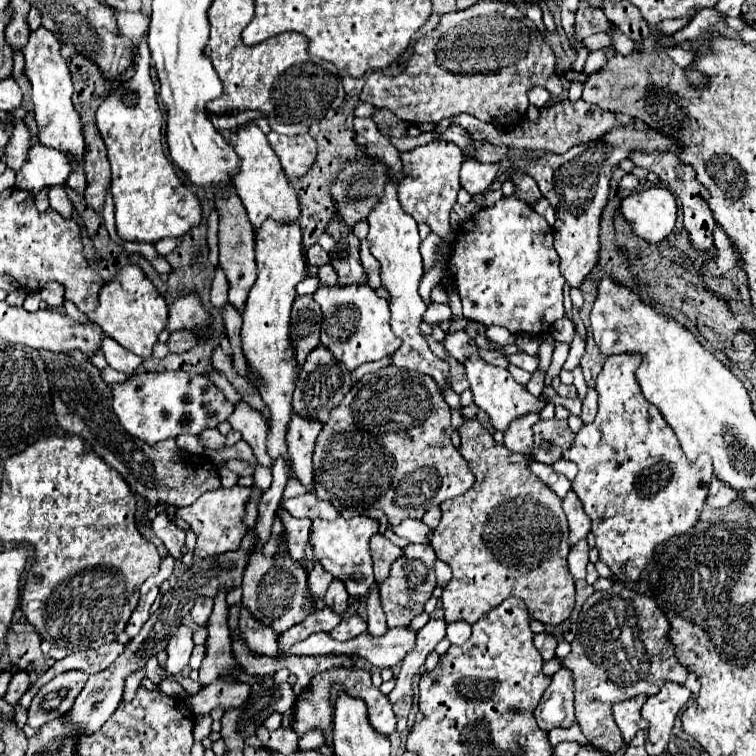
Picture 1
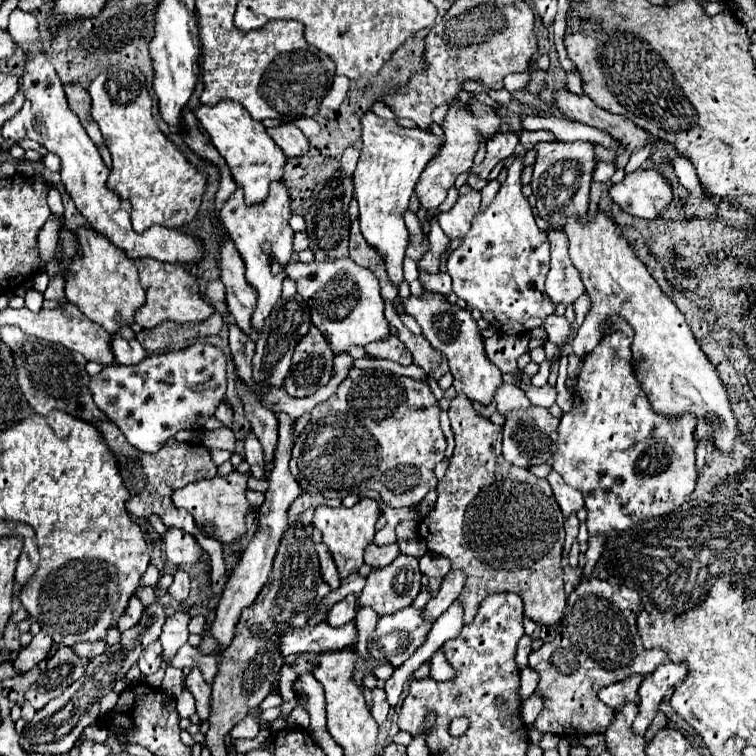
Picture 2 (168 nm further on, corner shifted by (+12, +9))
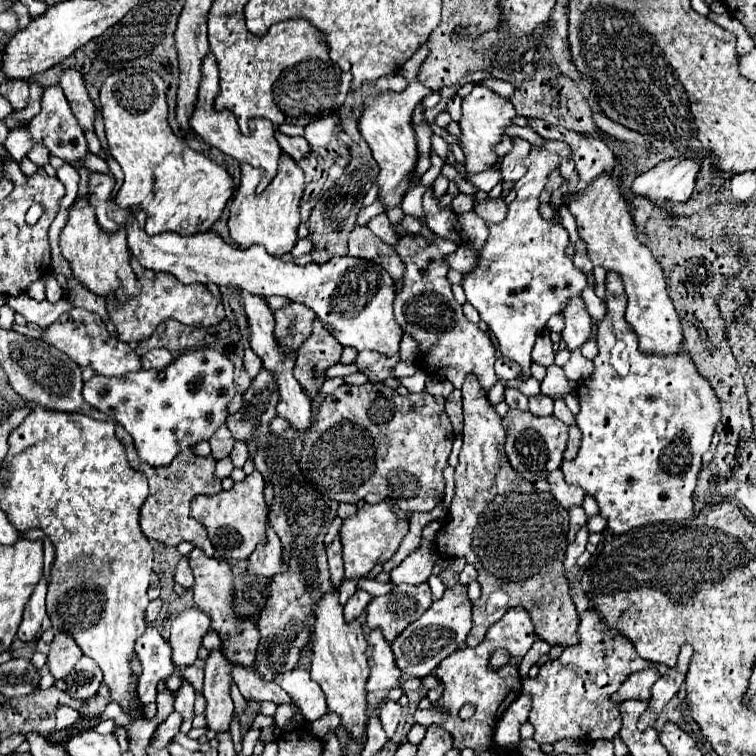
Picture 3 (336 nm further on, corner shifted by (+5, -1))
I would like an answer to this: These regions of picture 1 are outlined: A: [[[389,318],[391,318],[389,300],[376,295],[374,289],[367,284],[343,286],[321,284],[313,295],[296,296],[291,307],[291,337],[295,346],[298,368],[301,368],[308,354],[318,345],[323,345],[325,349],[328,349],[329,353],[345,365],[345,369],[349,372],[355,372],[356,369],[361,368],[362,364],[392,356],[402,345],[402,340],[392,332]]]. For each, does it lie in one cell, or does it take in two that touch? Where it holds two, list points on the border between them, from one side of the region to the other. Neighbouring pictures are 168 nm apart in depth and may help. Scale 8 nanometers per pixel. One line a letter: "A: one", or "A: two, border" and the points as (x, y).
A: two, border (313, 295), (313, 300), (320, 308), (322, 315), (318, 338), (319, 344)

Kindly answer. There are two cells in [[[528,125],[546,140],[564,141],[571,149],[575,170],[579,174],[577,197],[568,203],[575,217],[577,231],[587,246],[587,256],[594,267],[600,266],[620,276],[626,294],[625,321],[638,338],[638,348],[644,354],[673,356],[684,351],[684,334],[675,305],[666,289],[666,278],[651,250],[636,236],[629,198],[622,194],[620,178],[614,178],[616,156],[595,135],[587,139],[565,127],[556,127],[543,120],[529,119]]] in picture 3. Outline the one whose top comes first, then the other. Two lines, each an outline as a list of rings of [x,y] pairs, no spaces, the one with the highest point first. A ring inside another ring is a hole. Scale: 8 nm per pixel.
[[[529,119],[528,122],[544,139],[564,141],[571,149],[575,170],[579,174],[578,190],[587,187],[602,174],[613,175],[615,172],[616,156],[599,136],[587,139],[580,133],[565,127],[556,127],[543,120]]]
[[[602,174],[587,187],[578,190],[577,197],[568,203],[569,212],[575,217],[577,231],[587,246],[587,256],[594,267],[600,266],[608,272],[616,272],[620,276],[626,294],[625,321],[630,324],[638,338],[638,348],[644,354],[673,356],[684,351],[684,334],[675,305],[666,289],[666,278],[661,266],[657,263],[651,250],[636,236],[637,227],[632,216],[629,198],[622,194],[620,178],[611,174]]]

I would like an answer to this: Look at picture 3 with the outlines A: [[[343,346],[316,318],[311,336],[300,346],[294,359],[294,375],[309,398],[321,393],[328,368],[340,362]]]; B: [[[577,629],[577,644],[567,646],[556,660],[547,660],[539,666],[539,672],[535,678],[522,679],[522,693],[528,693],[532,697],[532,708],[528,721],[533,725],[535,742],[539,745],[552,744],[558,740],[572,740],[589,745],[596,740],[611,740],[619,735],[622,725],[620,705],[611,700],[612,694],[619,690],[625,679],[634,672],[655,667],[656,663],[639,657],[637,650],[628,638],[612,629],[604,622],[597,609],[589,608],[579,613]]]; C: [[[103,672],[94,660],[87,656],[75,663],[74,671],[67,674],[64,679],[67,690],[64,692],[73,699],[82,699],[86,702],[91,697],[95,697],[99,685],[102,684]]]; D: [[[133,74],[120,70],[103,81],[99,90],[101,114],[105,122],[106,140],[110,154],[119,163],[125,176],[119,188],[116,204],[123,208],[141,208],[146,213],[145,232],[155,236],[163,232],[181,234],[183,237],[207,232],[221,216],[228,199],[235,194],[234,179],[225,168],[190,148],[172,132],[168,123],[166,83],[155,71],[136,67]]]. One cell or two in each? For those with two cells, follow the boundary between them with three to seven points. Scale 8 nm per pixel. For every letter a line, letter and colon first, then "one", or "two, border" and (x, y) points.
A: one
B: one
C: one
D: one

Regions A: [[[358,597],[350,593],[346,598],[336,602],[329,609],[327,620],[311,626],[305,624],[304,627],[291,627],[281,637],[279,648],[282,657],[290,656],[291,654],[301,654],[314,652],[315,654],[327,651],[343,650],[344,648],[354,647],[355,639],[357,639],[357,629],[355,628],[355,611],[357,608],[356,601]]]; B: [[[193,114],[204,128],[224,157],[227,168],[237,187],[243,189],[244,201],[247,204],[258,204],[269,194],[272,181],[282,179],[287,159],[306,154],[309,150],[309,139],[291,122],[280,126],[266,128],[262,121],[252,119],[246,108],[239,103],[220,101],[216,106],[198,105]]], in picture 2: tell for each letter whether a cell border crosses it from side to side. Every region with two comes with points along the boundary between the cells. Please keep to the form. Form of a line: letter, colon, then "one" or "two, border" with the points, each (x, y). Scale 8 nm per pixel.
A: two, border (353, 620), (336, 626), (325, 621)
B: two, border (267, 128), (265, 131), (287, 158)

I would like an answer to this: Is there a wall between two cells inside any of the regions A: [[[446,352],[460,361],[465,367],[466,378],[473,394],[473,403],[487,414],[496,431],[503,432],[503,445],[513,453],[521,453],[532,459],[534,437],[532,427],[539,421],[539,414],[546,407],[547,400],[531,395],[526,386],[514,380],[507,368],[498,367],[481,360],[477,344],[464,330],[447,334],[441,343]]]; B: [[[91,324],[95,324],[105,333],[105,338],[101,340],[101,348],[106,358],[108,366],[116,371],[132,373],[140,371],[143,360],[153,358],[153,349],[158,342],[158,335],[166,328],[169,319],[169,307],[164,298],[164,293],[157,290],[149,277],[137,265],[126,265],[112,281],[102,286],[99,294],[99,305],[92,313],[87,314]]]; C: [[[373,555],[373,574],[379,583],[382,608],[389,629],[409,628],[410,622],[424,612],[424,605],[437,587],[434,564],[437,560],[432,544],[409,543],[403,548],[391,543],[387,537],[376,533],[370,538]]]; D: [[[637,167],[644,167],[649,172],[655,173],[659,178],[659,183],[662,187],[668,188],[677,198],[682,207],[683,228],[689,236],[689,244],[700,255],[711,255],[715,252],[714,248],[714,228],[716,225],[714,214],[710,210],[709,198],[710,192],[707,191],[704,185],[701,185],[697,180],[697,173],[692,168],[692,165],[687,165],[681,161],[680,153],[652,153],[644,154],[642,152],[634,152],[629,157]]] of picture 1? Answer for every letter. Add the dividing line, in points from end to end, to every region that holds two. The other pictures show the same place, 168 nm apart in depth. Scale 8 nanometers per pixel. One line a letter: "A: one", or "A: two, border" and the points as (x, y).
A: two, border (539, 413), (530, 412), (515, 419), (503, 432)
B: two, border (105, 336), (108, 335), (143, 359)
C: two, border (402, 548), (401, 553), (391, 563), (387, 575), (379, 584)
D: one

